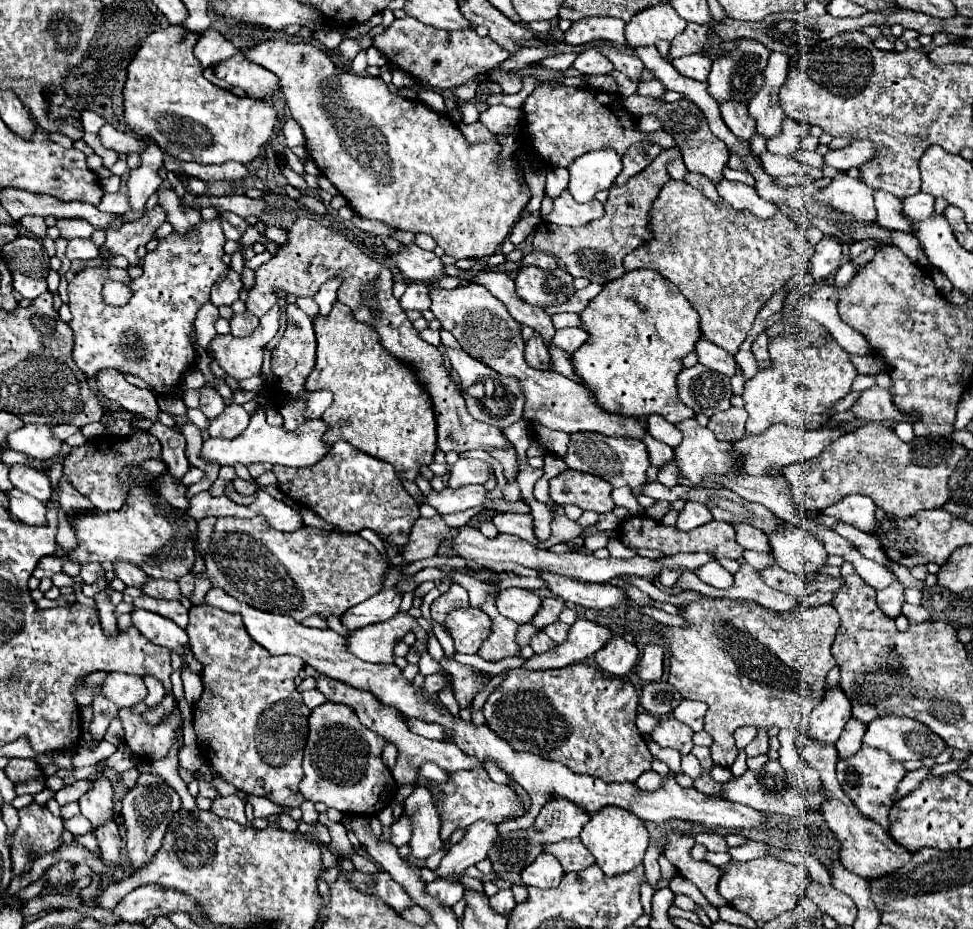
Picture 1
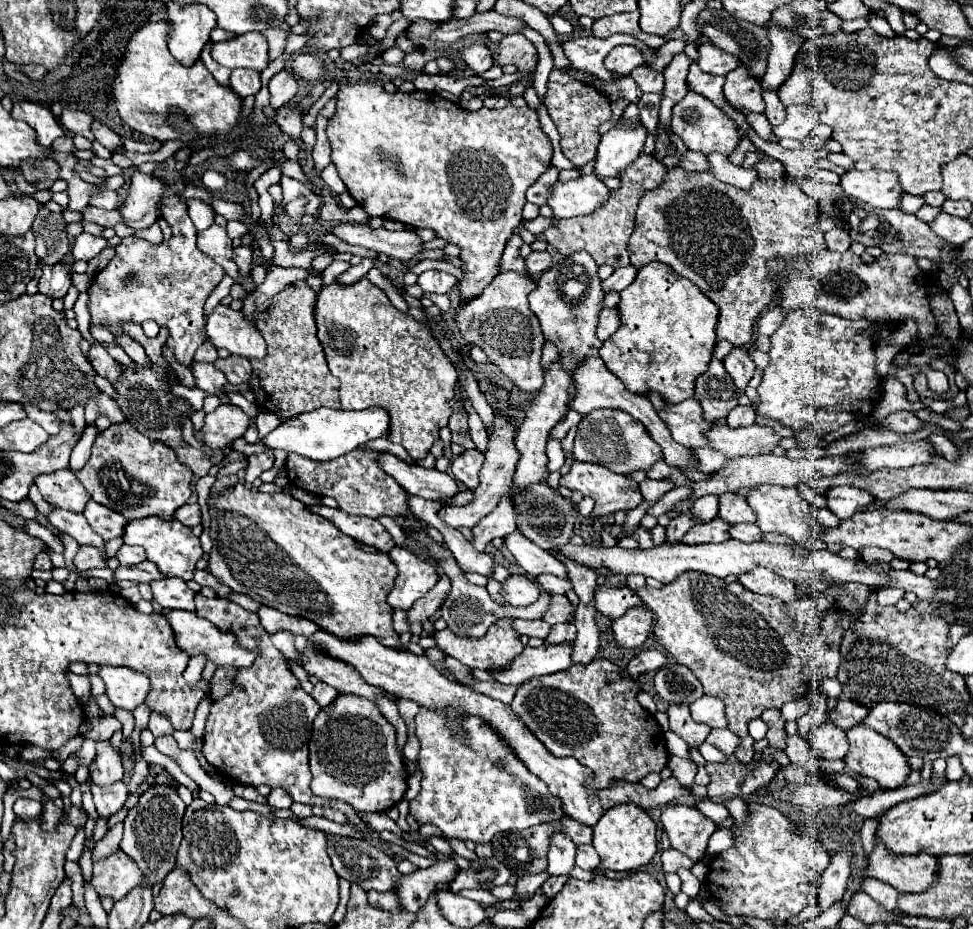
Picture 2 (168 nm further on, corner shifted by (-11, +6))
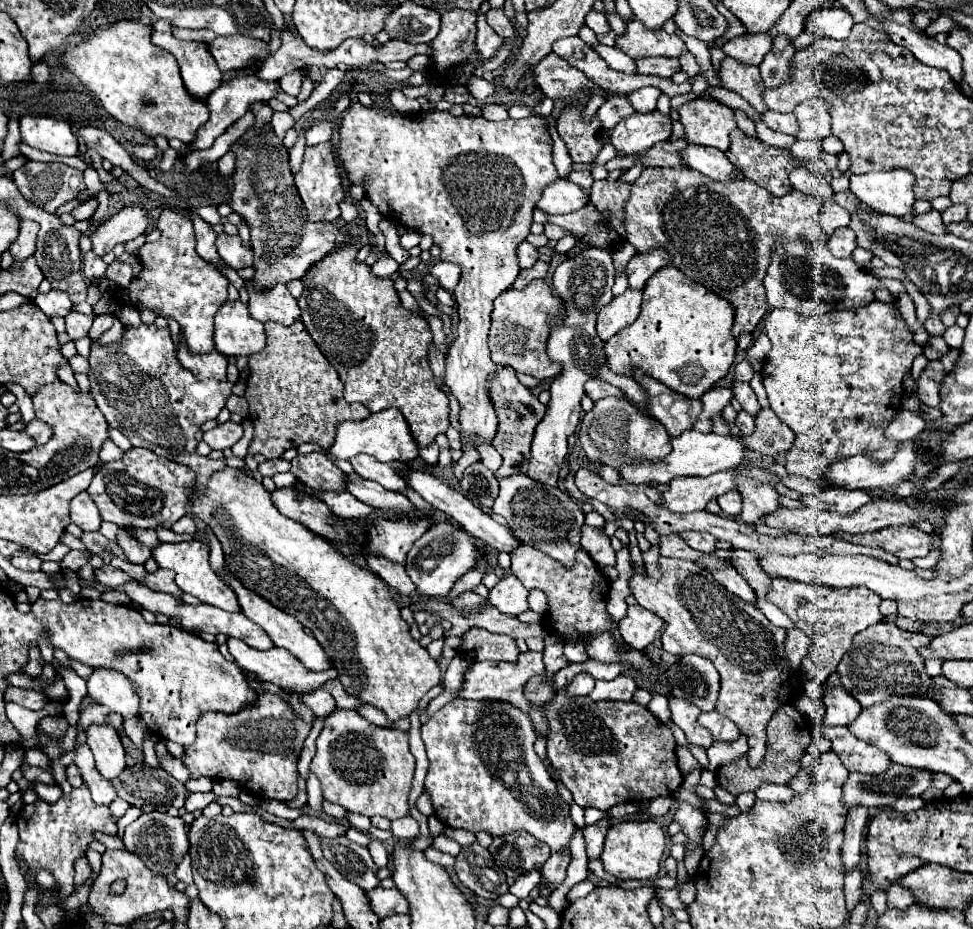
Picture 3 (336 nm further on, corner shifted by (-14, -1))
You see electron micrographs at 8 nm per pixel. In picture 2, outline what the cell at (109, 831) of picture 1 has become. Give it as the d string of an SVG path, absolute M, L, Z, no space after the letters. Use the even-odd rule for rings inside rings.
M116 782L110 788L92 786L92 796L94 796L94 802L96 802L96 808L98 808L100 816L112 816L126 802L126 784Z

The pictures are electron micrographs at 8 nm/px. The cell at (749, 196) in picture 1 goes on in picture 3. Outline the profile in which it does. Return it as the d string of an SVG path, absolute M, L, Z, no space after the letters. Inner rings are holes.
M689 145L681 153L683 161L687 167L701 171L713 181L741 181L743 175L739 175L739 169L729 163L725 153L721 153L715 147L699 147L699 145Z

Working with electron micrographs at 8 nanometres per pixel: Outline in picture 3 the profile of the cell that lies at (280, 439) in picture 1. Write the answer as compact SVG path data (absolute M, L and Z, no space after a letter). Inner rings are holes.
M385 409L381 413L371 413L363 421L343 421L335 431L335 441L331 447L323 449L329 459L351 459L359 453L373 455L379 461L403 461L409 463L419 457L419 449L411 439L411 431L407 421L403 419L399 409Z

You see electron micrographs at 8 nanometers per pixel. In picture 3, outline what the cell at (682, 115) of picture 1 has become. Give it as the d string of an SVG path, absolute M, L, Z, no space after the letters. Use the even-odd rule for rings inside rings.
M693 99L677 109L685 127L685 139L693 145L715 147L727 151L729 133L737 129L735 113L727 105L707 99Z

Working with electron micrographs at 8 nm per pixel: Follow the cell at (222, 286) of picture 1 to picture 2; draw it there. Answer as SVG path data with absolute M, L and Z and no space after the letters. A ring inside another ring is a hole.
M252 246L234 248L234 262L240 268L240 274L248 274L252 268Z

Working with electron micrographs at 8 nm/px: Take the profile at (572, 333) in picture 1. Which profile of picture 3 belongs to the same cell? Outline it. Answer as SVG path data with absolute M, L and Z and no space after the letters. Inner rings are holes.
M625 291L625 295L615 297L607 307L597 313L597 335L607 341L617 331L629 327L635 317L639 315L641 305L641 291Z

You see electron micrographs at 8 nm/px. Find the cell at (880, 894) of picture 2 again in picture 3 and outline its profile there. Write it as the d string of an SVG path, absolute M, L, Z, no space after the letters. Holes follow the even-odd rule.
M893 883L887 889L887 905L889 907L897 907L897 909L905 909L905 907L913 905L913 897L911 897L909 889L903 889L901 885Z

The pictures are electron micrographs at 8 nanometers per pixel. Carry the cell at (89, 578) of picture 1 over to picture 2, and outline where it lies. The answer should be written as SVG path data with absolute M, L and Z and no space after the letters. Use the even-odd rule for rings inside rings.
M80 546L78 554L74 556L74 566L78 570L90 570L90 568L106 568L106 562L100 560L100 552L92 546Z

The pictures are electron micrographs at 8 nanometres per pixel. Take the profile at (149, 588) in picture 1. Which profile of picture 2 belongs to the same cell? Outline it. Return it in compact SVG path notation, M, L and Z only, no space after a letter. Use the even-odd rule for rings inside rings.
M148 560L134 566L118 566L114 570L114 580L134 580L134 582L150 584L156 578L164 578L164 576L160 576L160 570Z

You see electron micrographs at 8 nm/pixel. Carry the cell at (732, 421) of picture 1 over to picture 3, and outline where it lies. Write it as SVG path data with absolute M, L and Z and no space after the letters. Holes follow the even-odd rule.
M741 411L741 413L737 415L735 423L737 423L737 427L741 429L741 435L749 435L749 433L753 433L753 429L755 429L753 417L751 417L751 415L747 415L745 411Z

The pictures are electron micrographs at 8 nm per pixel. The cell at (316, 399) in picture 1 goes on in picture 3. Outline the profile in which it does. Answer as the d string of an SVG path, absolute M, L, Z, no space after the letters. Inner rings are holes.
M297 319L291 327L275 321L265 323L267 347L249 357L249 377L245 399L249 403L249 421L255 427L248 453L261 453L265 459L275 459L291 447L301 443L331 445L335 425L341 421L361 421L371 415L361 403L347 403L343 399L343 385L337 371L329 365L315 341Z

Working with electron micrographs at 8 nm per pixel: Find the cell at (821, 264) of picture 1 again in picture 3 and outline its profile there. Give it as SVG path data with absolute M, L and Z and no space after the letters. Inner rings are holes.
M841 227L837 229L831 237L829 237L829 251L835 255L835 257L851 257L853 249L857 247L855 245L855 233L853 229L849 227Z

